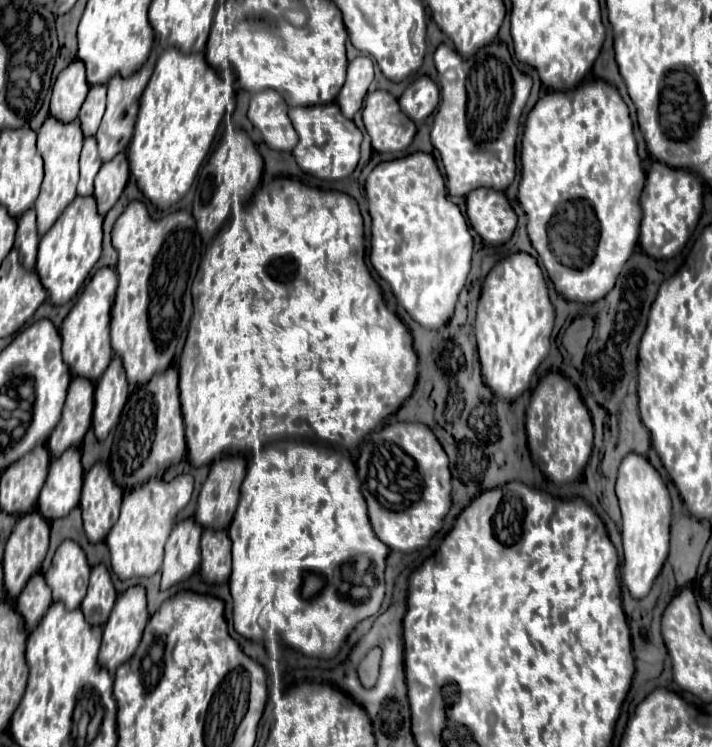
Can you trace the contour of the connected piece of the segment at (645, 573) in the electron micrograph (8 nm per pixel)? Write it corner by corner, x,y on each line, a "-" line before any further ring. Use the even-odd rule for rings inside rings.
626,454
618,466
616,496
620,500
620,512
622,512
622,548
624,548
622,580
634,598
644,598
650,592
650,586
668,556
670,520
672,520
668,488
658,470
644,456

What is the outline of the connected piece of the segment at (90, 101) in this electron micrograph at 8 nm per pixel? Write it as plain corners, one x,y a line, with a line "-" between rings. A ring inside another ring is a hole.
90,86
88,98
84,100
84,106
80,108
80,124
84,136
94,136
98,130
98,124
102,120
106,108
106,88
104,86

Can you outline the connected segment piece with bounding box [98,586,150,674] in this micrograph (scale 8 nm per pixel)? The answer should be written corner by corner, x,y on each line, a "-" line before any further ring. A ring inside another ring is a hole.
132,586
126,592
118,594
116,598
116,606
112,608
112,614
108,616
108,622
104,624
104,632
102,632
102,644
100,644
100,654
98,654
98,664
102,668
106,668
108,672
114,674
114,670
124,664
126,660
132,658
136,646
140,644
142,638
142,630
148,622
148,610
146,610
146,594
142,586

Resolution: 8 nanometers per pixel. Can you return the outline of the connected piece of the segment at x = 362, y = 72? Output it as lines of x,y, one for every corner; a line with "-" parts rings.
356,56
354,60
348,62
346,82
336,98
340,110
346,118
352,118
360,110
362,100
364,100
372,80
374,80
374,66
368,56

